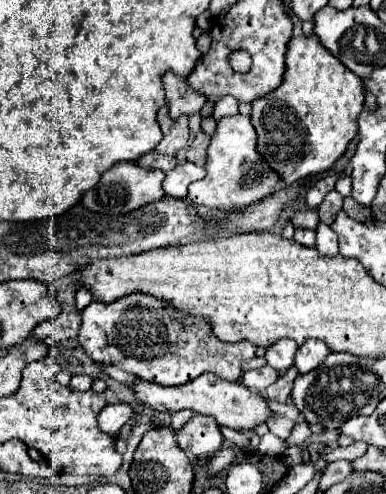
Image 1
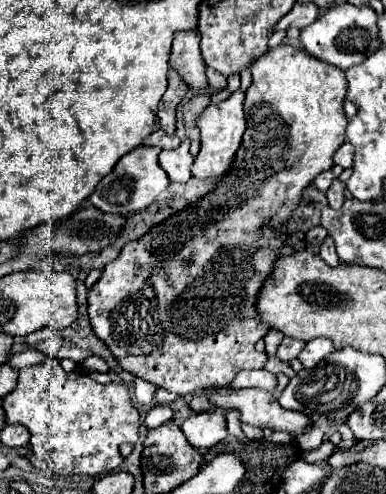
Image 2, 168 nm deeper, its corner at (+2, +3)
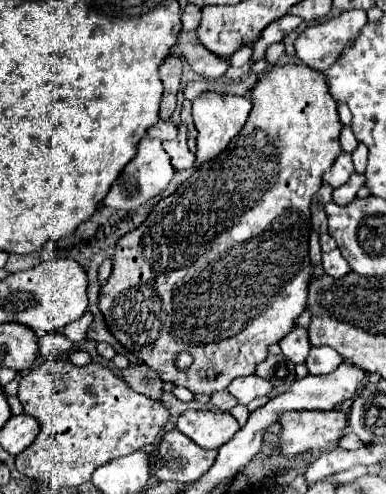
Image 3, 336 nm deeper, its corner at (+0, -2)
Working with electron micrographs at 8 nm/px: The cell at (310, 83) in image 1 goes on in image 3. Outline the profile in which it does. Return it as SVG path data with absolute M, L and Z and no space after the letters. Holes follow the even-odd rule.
M285 63L285 65L273 65L269 73L259 77L255 87L251 89L251 101L253 109L249 113L249 119L241 133L231 141L225 153L219 155L219 159L213 159L209 163L199 165L197 171L185 181L177 193L161 199L147 221L137 227L135 231L123 235L117 241L115 255L113 255L113 271L105 285L101 285L99 291L99 309L105 317L107 329L113 333L113 337L141 363L145 363L149 369L153 369L163 383L173 383L177 387L185 387L191 393L199 395L211 395L215 391L223 391L231 385L235 377L241 375L253 375L255 367L267 359L267 347L271 343L279 343L295 325L295 319L305 311L307 303L307 285L311 279L311 261L309 261L309 205L311 197L319 191L323 183L323 173L331 167L331 163L339 157L341 145L339 145L339 133L343 129L337 113L337 101L327 91L327 79L321 71L315 71L307 65L297 63ZM179 351L187 351L193 357L193 363L183 371L175 363L175 355Z

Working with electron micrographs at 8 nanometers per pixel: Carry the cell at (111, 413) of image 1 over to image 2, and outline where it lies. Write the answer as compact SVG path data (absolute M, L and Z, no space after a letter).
M135 378L135 400L137 400L137 402L141 402L141 404L151 404L153 398L155 398L155 392L157 392L157 386L155 386L153 382Z

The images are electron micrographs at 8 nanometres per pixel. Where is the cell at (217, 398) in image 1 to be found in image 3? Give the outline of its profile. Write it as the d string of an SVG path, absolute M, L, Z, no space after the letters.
M287 411L283 415L277 415L279 429L279 449L285 459L293 459L295 455L303 451L321 451L329 447L331 443L337 443L343 435L343 427L347 425L347 419L341 411Z

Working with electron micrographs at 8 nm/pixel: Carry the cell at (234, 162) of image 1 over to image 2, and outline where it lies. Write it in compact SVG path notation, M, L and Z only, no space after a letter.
M235 90L227 100L219 104L209 104L199 116L197 126L201 130L201 150L195 156L191 174L197 178L219 178L221 174L227 174L229 164L233 162L233 154L237 152L237 146L241 144L241 136L245 132L245 114L243 114L243 90Z

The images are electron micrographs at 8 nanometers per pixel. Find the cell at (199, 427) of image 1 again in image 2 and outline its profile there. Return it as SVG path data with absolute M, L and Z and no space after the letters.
M207 410L201 414L193 414L187 420L183 420L181 430L191 446L199 450L211 448L227 436L225 414L221 410Z

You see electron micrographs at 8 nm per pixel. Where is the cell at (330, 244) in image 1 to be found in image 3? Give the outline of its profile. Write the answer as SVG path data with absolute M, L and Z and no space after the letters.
M333 249L333 251L323 255L323 269L331 277L343 277L343 275L347 275L351 271L347 261L343 259L341 251L337 251L337 249Z

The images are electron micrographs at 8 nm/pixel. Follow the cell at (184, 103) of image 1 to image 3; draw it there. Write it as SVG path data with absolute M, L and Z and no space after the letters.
M181 31L177 47L179 47L179 53L185 57L185 61L189 63L189 67L205 79L217 79L229 67L229 61L219 59L199 43L195 31Z

